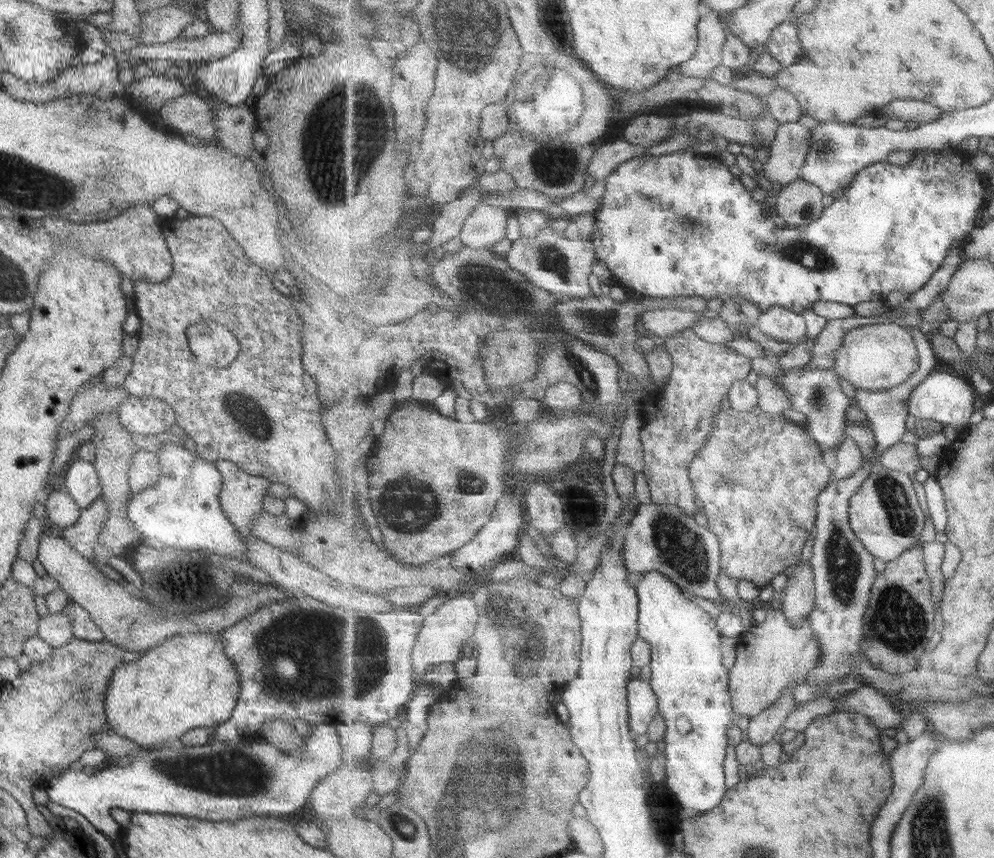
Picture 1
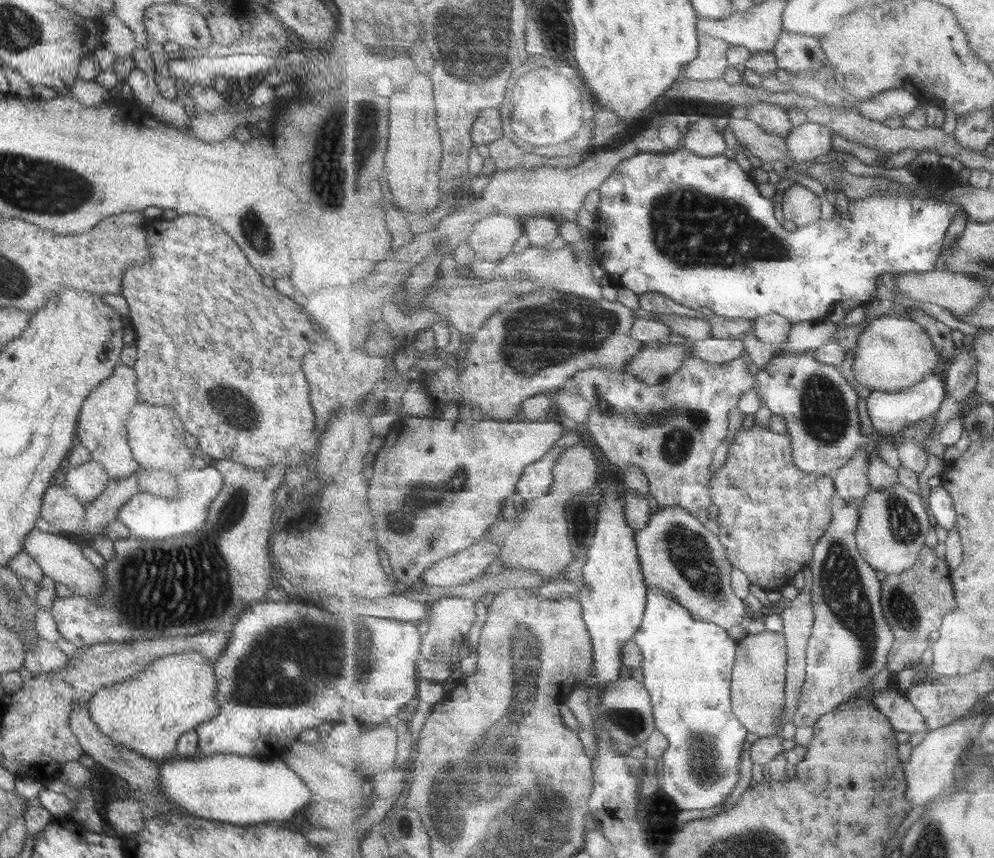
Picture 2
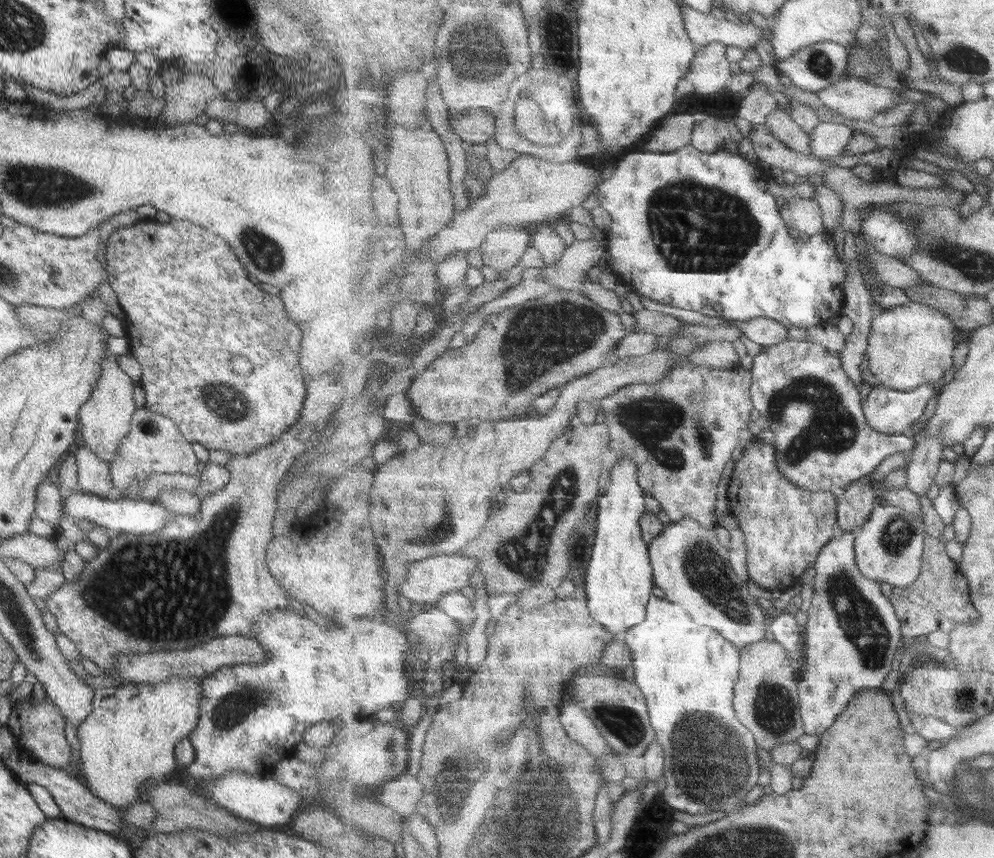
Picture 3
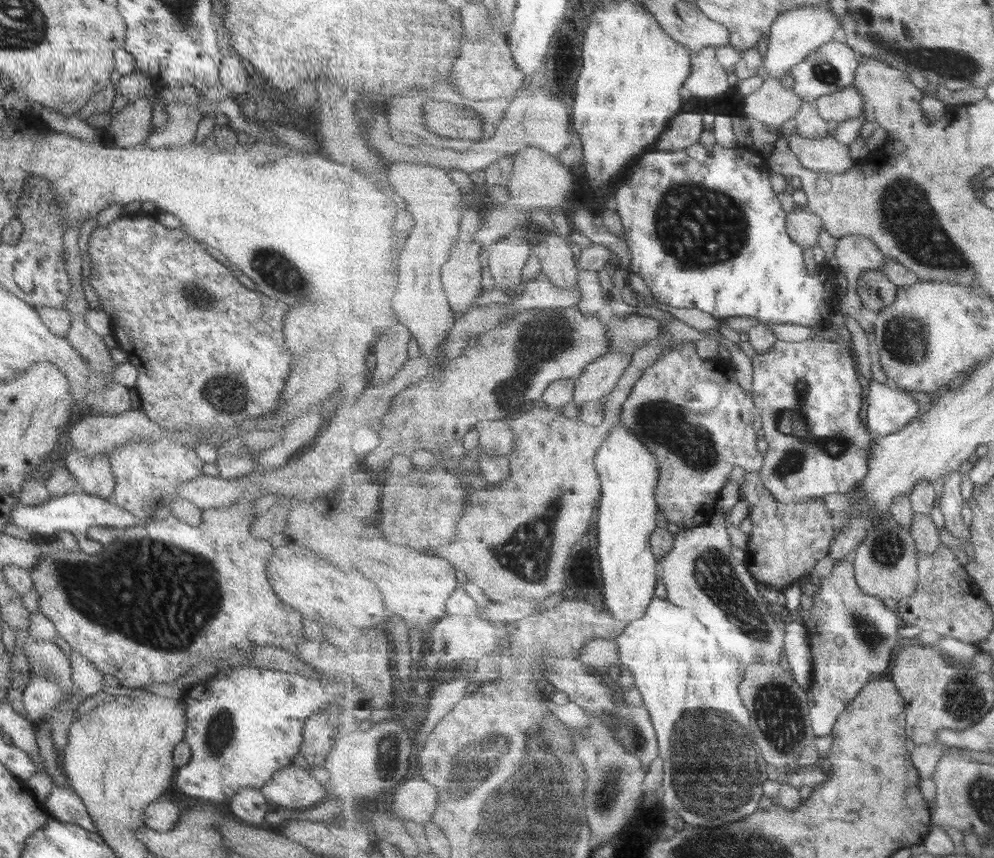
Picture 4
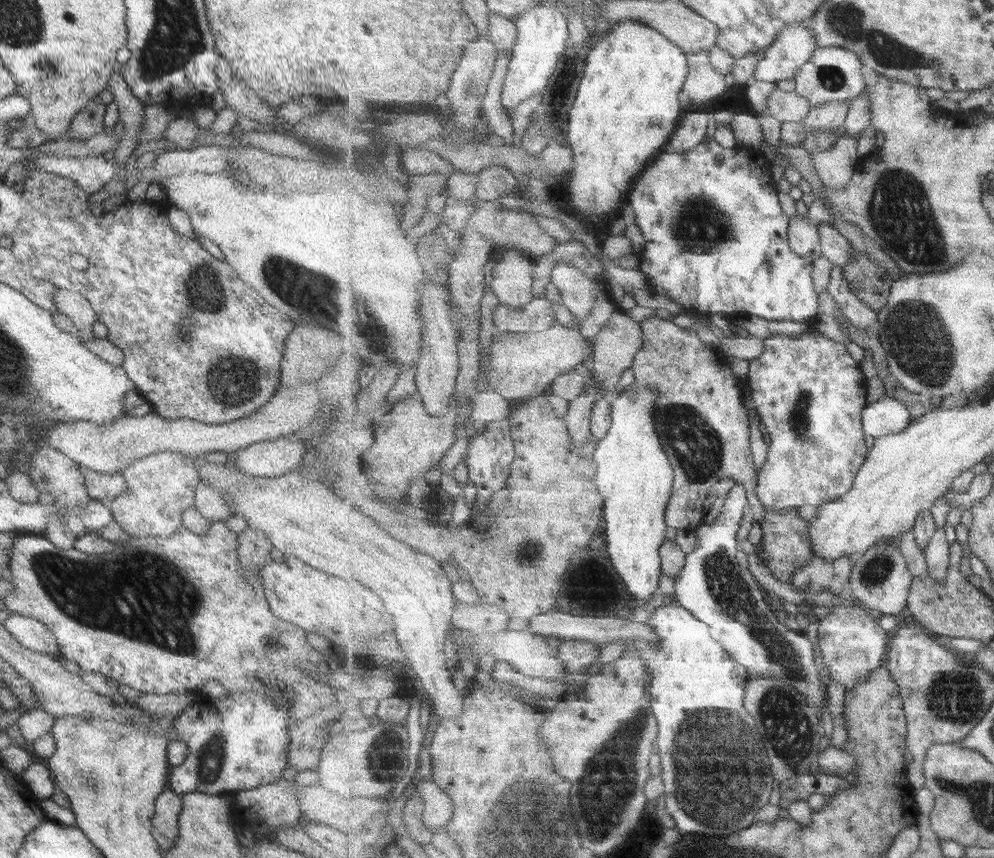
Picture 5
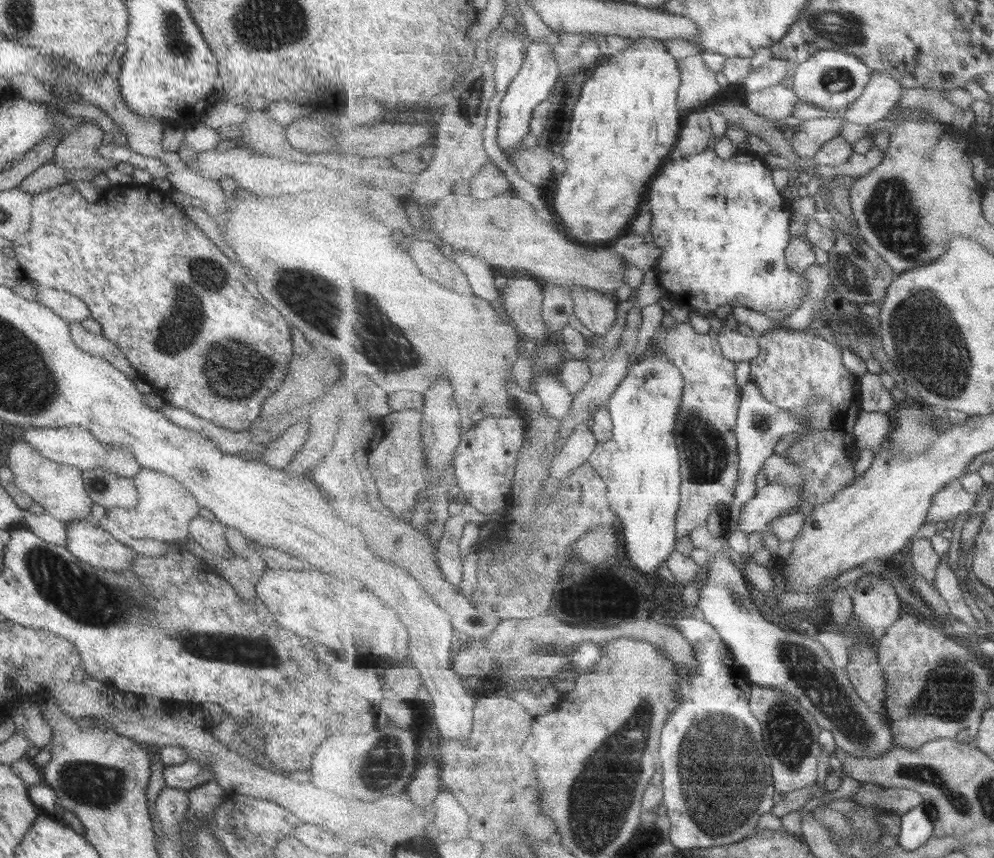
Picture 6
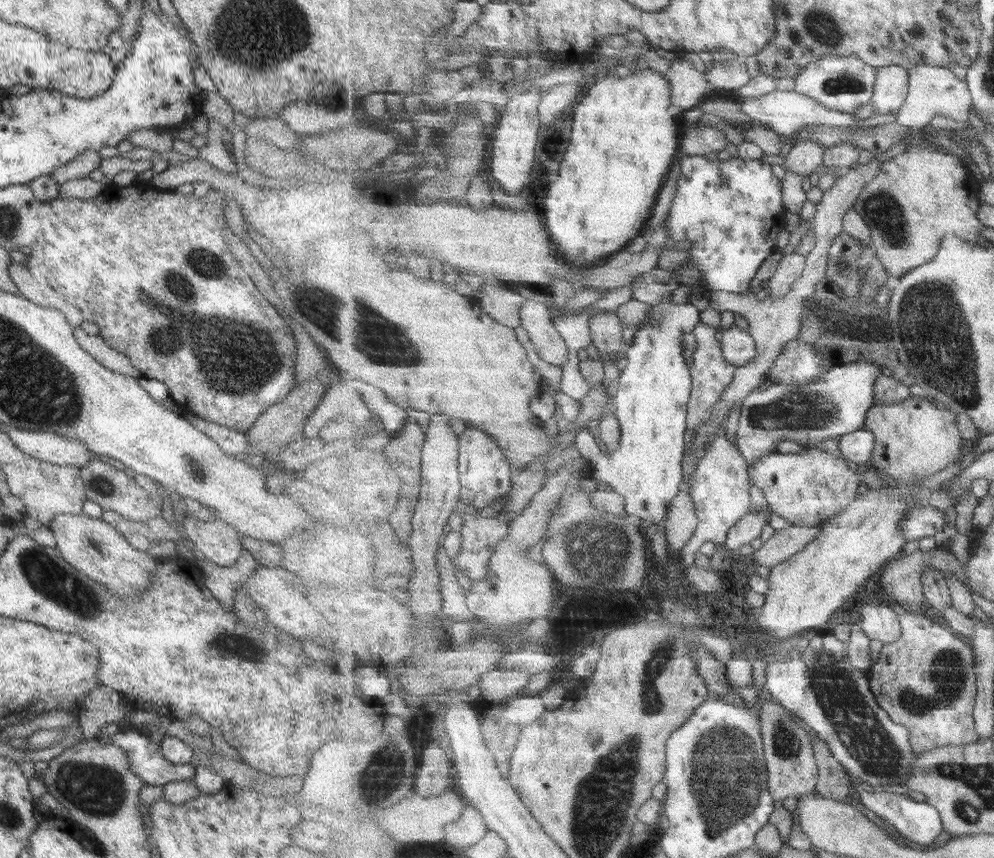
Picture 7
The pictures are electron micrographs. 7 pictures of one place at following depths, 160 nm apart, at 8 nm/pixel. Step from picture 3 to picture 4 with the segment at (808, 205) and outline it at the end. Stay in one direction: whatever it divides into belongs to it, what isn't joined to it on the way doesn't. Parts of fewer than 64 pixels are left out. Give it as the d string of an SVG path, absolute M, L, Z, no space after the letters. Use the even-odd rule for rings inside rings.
M794 207L794 211L785 216L785 225L791 238L802 248L813 249L817 246L823 221L807 208Z

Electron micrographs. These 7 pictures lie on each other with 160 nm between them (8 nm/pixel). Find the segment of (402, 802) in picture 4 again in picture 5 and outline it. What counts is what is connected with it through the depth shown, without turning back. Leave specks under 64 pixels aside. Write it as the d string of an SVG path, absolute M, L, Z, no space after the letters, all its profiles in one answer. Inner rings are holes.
M431 779L415 784L417 792L421 792L421 800L425 801L424 823L432 830L447 826L454 815L454 804L449 794Z

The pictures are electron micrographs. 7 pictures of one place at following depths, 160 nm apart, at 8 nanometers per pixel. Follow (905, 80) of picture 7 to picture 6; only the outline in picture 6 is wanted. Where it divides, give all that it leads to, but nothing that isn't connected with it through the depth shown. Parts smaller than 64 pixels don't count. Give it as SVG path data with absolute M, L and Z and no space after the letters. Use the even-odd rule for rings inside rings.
M875 71L862 97L845 110L845 120L879 127L904 96L904 86L887 72Z

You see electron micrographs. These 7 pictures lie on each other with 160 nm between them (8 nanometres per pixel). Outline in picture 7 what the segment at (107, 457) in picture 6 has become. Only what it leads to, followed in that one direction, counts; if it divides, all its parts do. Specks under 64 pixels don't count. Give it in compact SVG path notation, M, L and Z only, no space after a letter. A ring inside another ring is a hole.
M11 428L7 434L15 448L23 454L52 465L73 465L81 468L95 458L80 440L65 438L55 433Z

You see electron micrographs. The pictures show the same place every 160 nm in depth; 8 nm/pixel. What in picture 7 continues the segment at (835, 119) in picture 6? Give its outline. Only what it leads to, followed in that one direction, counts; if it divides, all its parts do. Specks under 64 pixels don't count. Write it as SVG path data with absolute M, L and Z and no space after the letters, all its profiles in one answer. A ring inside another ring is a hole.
M796 141L786 156L791 171L810 175L824 165L826 148L813 141Z

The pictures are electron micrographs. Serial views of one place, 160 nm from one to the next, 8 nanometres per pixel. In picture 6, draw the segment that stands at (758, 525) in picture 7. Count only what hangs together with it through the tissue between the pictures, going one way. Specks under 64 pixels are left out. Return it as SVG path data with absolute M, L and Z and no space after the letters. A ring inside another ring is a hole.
M777 328L760 335L758 343L761 347L760 355L754 361L749 362L751 366L750 382L755 383L761 389L764 397L770 403L783 407L804 422L798 432L805 432L807 435L788 449L787 458L804 470L806 482L800 486L788 486L777 480L769 482L757 490L756 495L747 502L739 518L739 530L747 534L765 531L777 518L789 515L799 507L810 505L814 508L818 505L825 505L826 502L831 502L840 490L854 483L857 472L855 472L855 465L851 462L851 452L857 449L854 428L860 412L863 411L860 377L851 374L843 366L843 358L841 358L843 354L841 354L840 346L809 330L787 328Z

